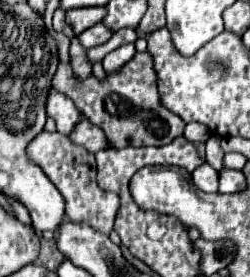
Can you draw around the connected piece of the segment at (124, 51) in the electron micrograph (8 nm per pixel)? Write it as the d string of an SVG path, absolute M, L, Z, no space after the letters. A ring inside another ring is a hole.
M121 45L119 49L111 51L105 59L103 59L103 67L107 73L115 73L119 67L123 67L123 63L127 63L131 57L135 55L135 45Z

